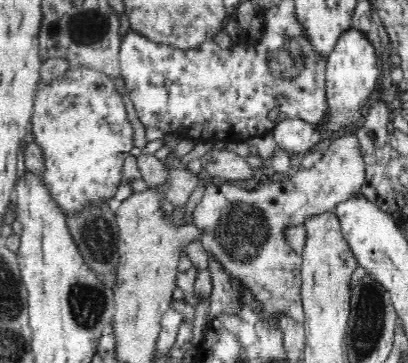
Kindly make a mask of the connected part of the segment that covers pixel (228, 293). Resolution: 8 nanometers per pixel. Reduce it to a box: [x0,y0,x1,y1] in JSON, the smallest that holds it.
[205,255,240,324]

